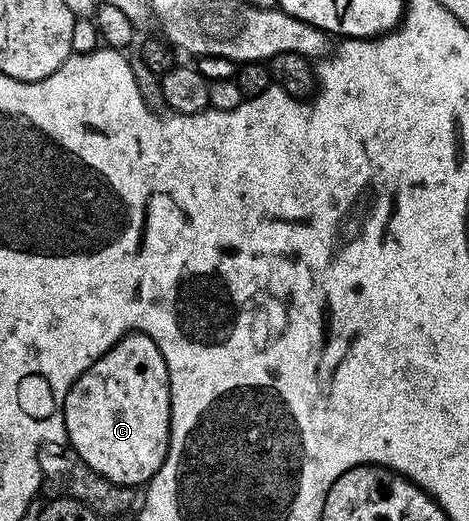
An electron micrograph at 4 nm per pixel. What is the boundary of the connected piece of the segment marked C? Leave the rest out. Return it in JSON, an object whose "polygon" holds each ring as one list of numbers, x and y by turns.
{"polygon":[[130,332,128,336,124,336,121,340,110,343,108,350,73,383,65,399,64,410,65,434,68,447,72,451,77,452,79,458,83,458,83,462,87,462,87,466,91,466,91,470,103,474,103,478,111,478,111,482,116,484,127,484,130,486,148,485,150,478,159,470,159,466,163,466,163,462,167,458,167,450,169,449,169,423,171,422,169,371,167,370,167,362,163,362,163,354,159,354,159,346,155,346,155,342,151,338,144,336,142,332]]}

